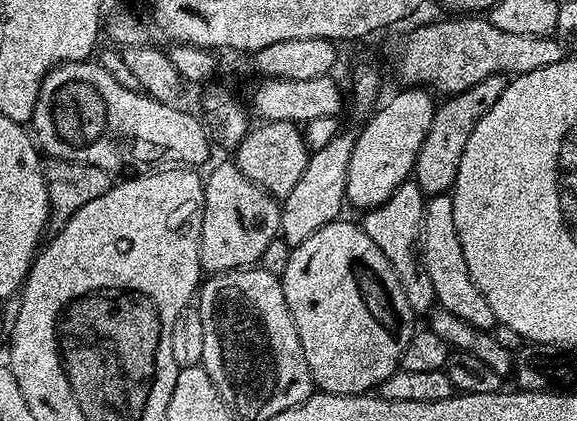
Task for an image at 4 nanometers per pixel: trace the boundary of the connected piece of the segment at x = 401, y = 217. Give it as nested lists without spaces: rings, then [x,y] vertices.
[[[408,178],[404,184],[397,186],[381,206],[366,209],[362,213],[361,226],[373,242],[377,242],[377,250],[389,258],[397,278],[401,282],[401,290],[405,290],[405,299],[414,310],[416,317],[423,318],[436,307],[433,294],[433,281],[429,279],[429,270],[425,270],[421,255],[421,237],[423,234],[423,215],[427,200],[414,179]]]

